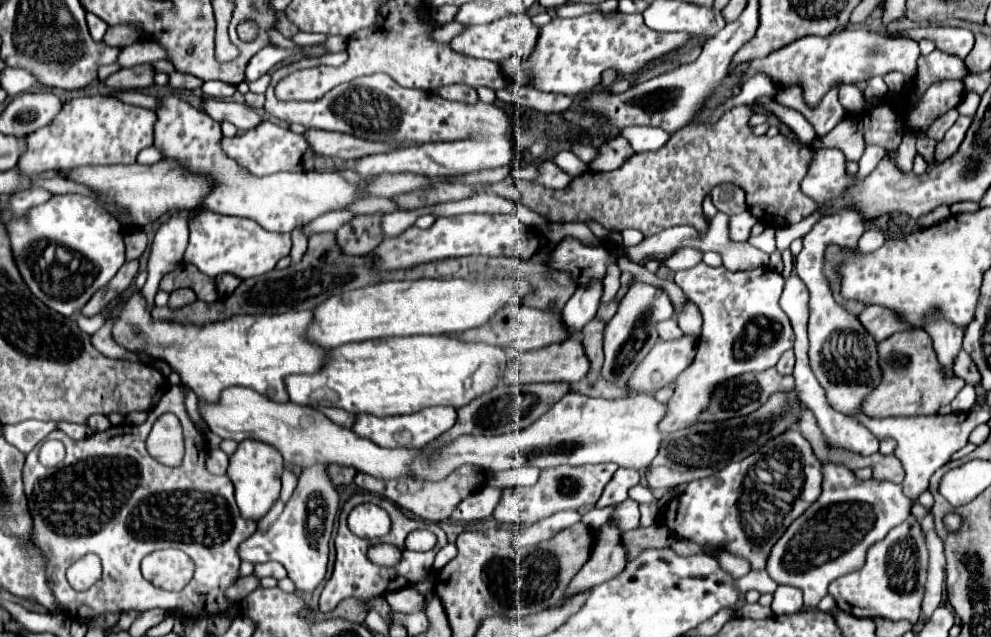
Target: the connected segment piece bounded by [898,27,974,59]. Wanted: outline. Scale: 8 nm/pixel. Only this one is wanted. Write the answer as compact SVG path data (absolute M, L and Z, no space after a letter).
M956 27L904 29L898 31L898 37L908 37L914 41L920 41L922 37L932 37L936 41L936 49L942 49L944 53L950 55L958 55L960 59L964 59L974 45L974 35L968 29L956 29Z

